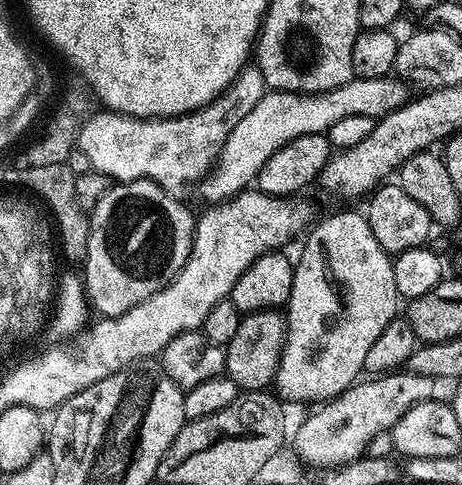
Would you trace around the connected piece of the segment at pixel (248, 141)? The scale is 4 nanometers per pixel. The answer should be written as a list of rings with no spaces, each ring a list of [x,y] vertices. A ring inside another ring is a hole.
[[[391,75],[380,79],[355,77],[353,81],[323,93],[269,90],[260,103],[256,103],[256,107],[252,107],[236,127],[232,127],[232,135],[228,135],[212,172],[201,182],[203,199],[206,203],[229,201],[238,193],[249,190],[258,180],[260,167],[264,167],[280,147],[292,143],[292,139],[300,139],[300,135],[329,134],[332,123],[347,115],[368,115],[375,119],[387,117],[406,104],[406,89],[407,82]]]

